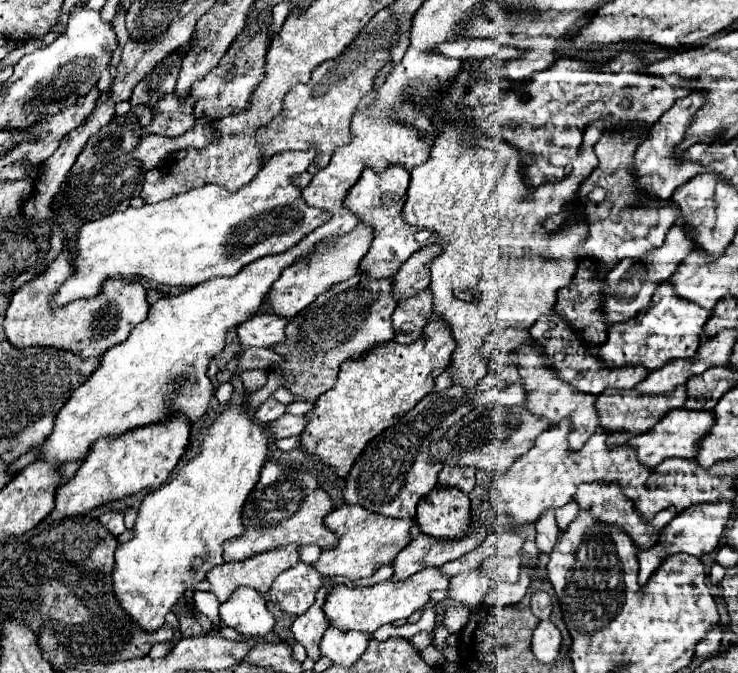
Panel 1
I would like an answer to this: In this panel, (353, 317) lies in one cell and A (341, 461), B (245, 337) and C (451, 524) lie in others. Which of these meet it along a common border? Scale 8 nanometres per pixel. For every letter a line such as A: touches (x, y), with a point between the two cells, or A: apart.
A: touches (348, 359)
B: touches (285, 335)
C: apart

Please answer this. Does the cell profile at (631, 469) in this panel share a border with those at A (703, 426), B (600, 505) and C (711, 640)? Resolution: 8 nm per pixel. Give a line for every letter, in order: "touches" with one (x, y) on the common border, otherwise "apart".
A: touches (637, 457)
B: touches (606, 481)
C: apart

